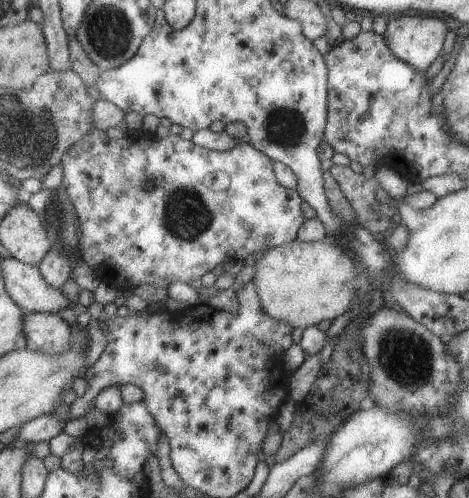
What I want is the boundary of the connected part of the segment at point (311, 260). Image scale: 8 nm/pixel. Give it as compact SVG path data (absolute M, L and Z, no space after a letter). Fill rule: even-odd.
M296 238L288 244L278 245L268 250L262 259L257 260L255 283L262 308L268 316L288 323L290 327L305 329L318 325L322 320L338 318L352 308L357 300L357 264L348 250L329 241L301 241Z

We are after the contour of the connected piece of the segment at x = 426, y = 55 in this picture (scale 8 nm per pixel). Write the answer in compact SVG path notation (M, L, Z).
M397 15L387 18L387 28L383 37L388 48L390 48L390 52L394 53L400 60L412 65L416 70L425 73L441 54L444 38L449 31L446 21L442 18Z

